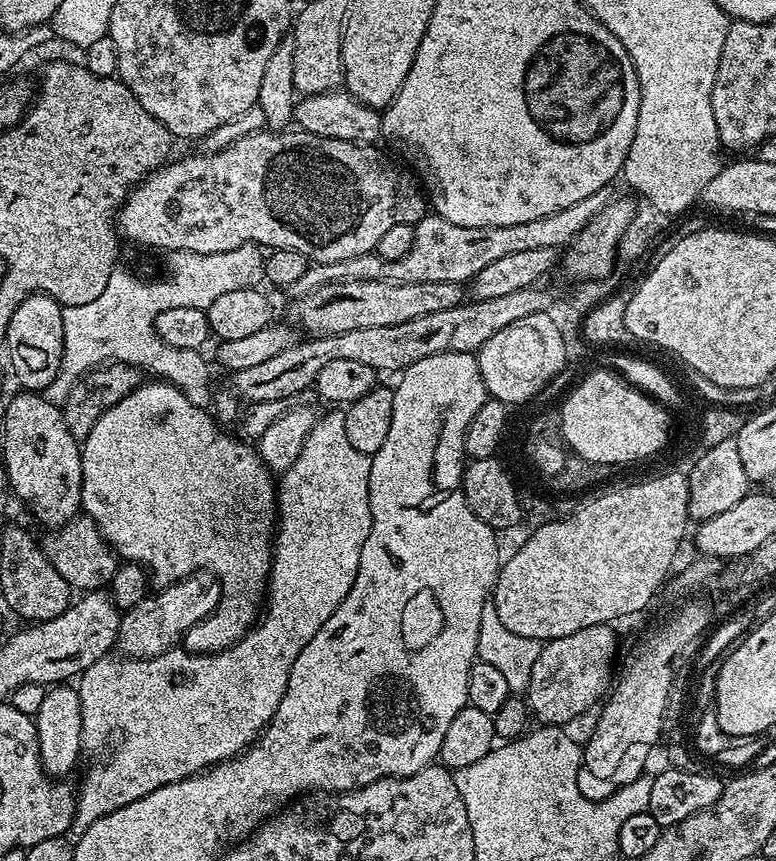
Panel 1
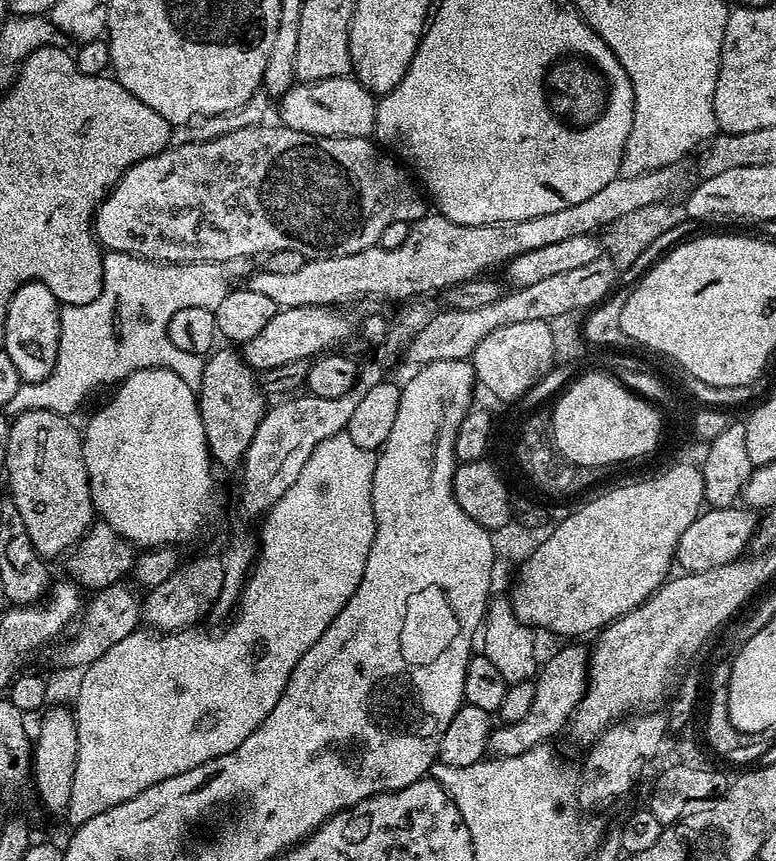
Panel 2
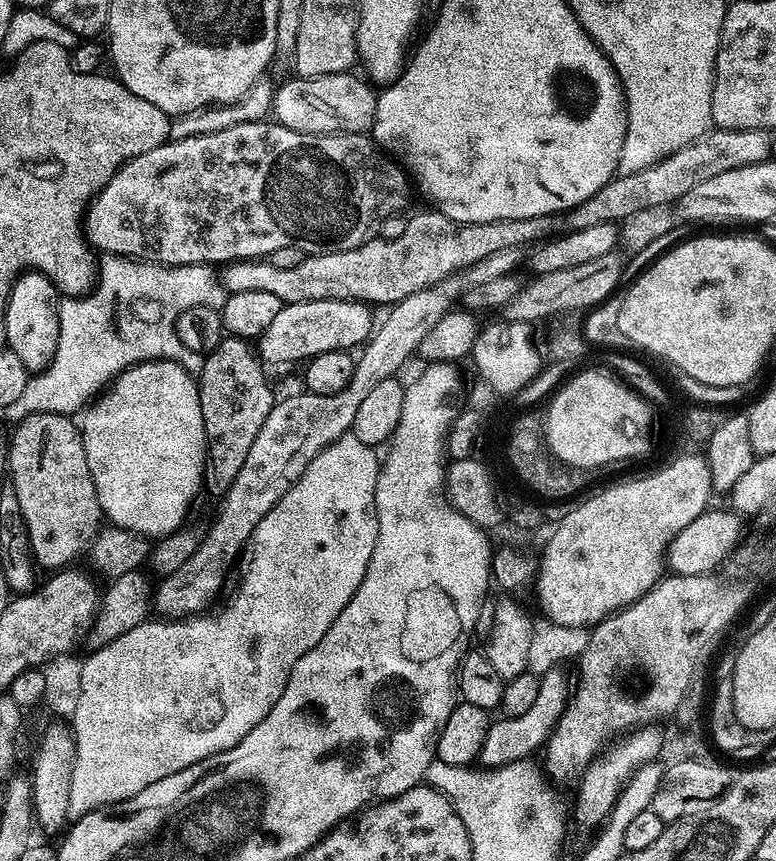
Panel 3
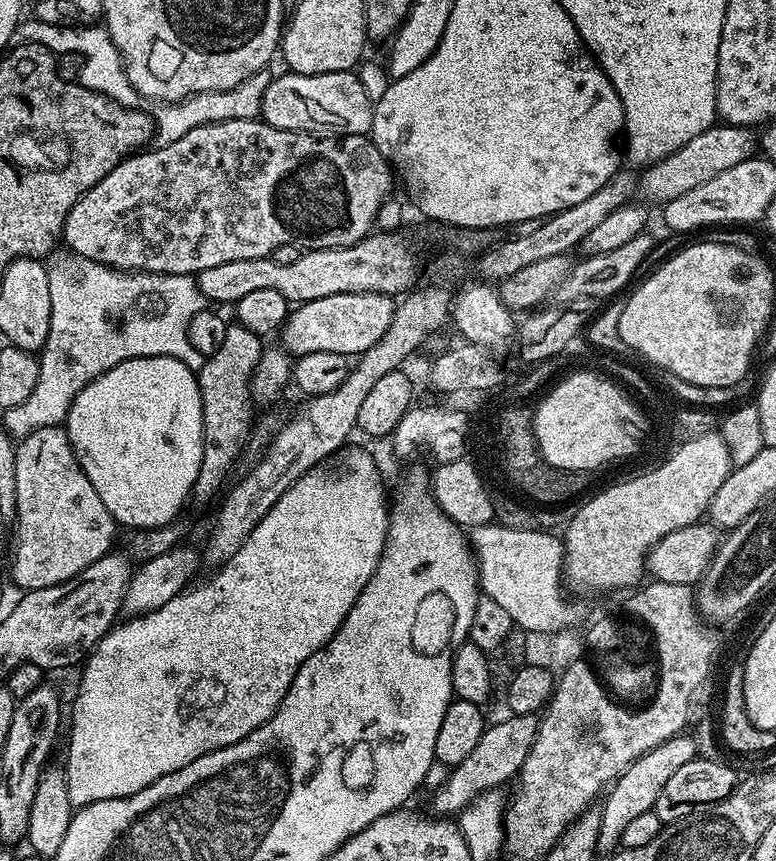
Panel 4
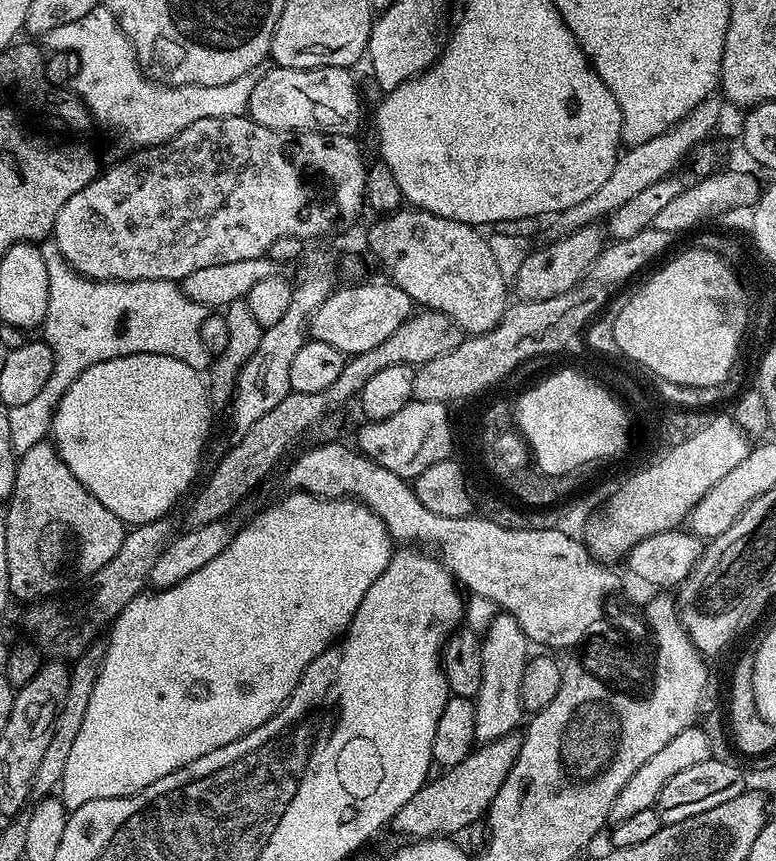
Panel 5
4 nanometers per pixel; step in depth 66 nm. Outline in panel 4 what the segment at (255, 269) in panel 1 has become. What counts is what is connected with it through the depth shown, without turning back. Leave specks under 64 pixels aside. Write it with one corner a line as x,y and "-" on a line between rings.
57,246
43,257
46,278
50,278
50,334
39,353
40,370
38,382
26,402
7,409
6,416
12,419
10,431
13,437
23,438
42,426
63,425
74,398
94,378
106,374
118,362
130,358
147,356
173,356
178,358
191,372
199,373
206,357
198,354
190,344
188,327
190,318
203,308
209,307
209,300
196,287
195,275
162,274
161,272
124,272
82,258
67,246

